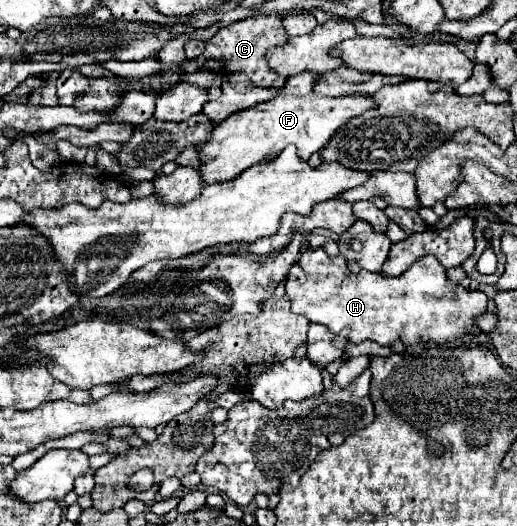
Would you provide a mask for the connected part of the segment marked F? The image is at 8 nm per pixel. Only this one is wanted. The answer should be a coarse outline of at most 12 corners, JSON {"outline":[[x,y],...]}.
{"outline":[[277,96],[215,124],[203,186],[289,144],[301,160],[373,106],[367,96]]}

